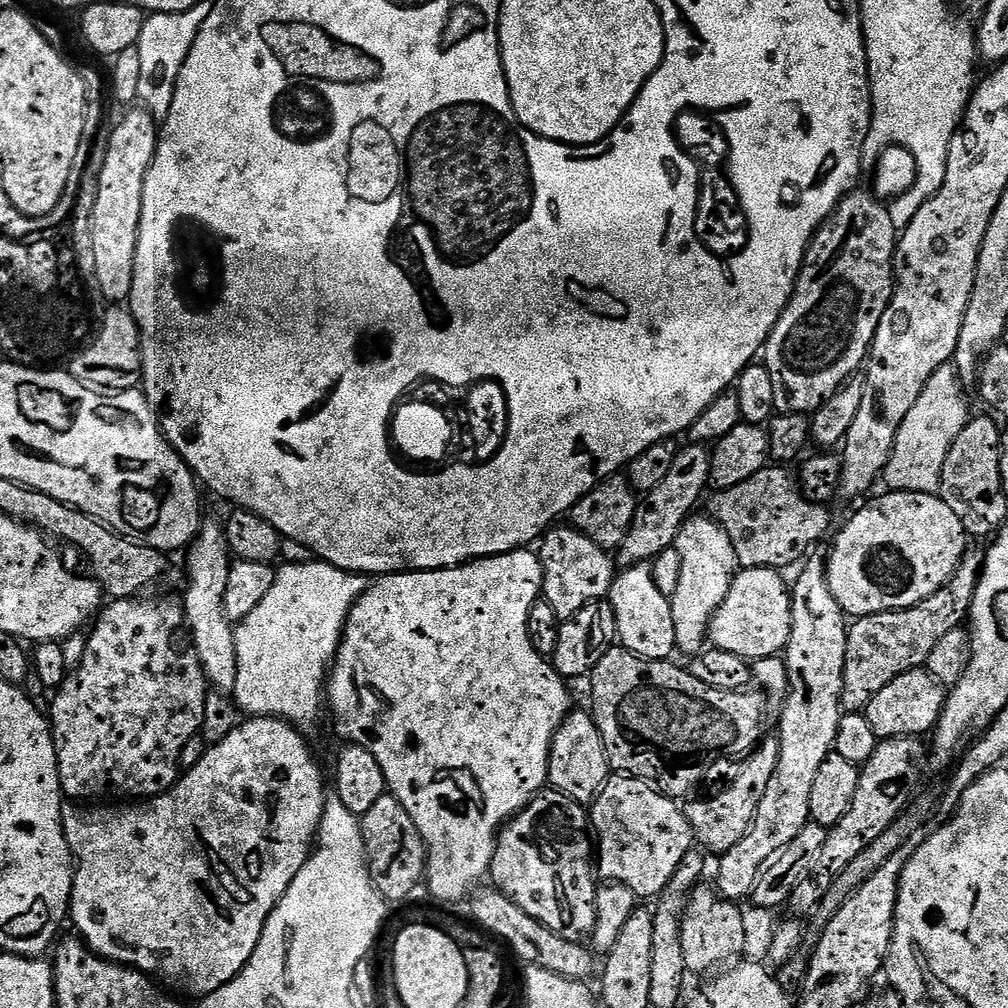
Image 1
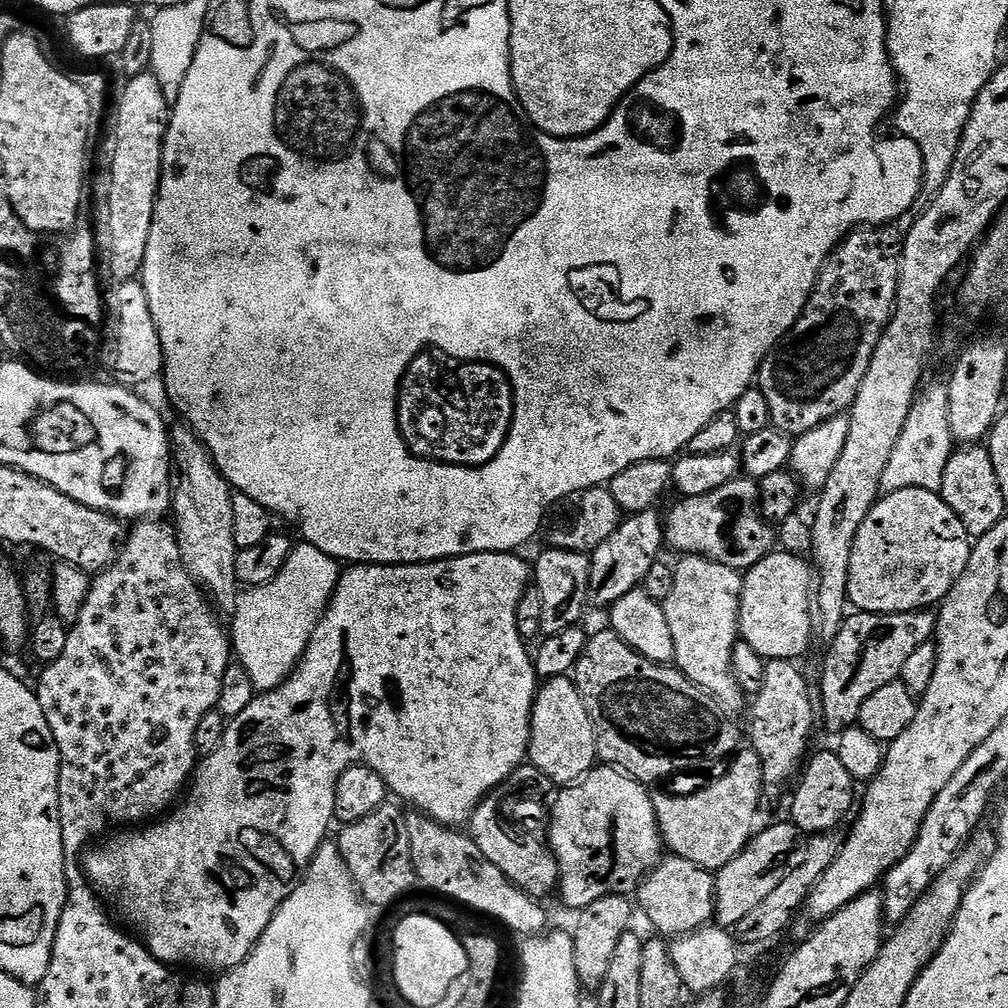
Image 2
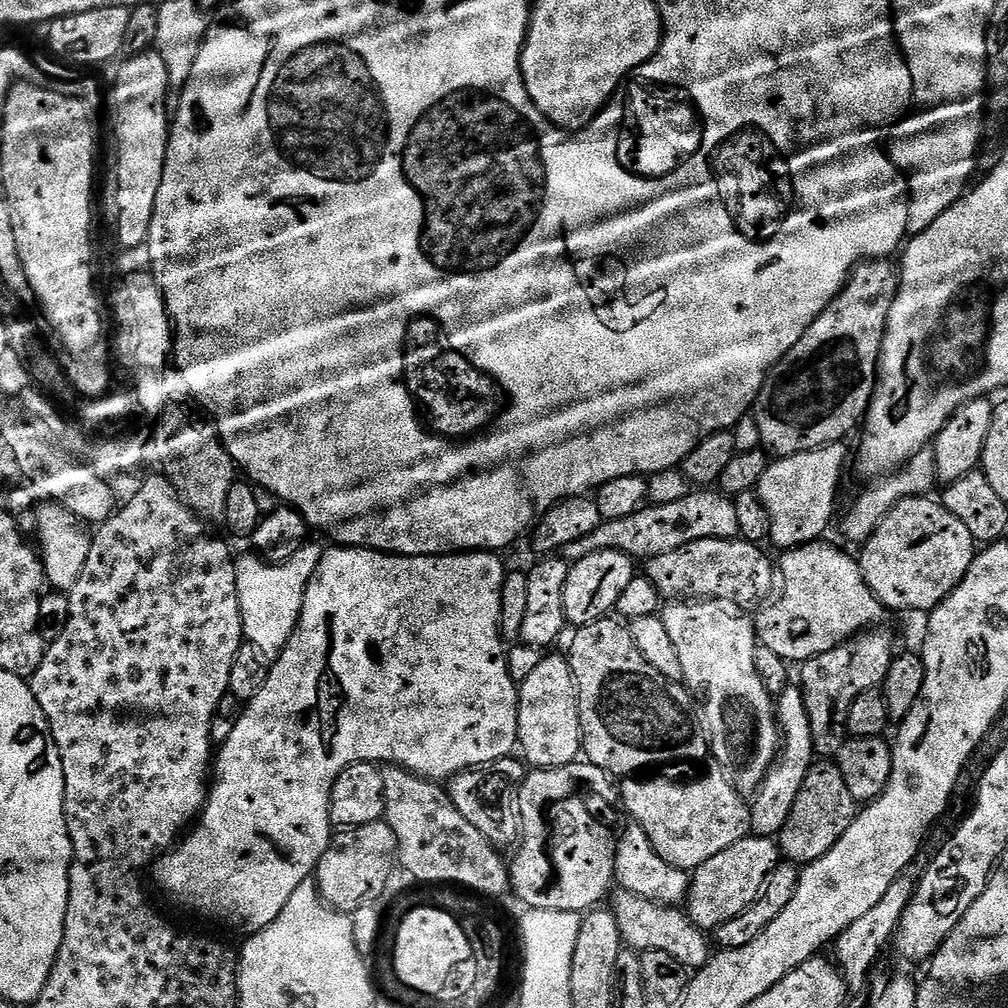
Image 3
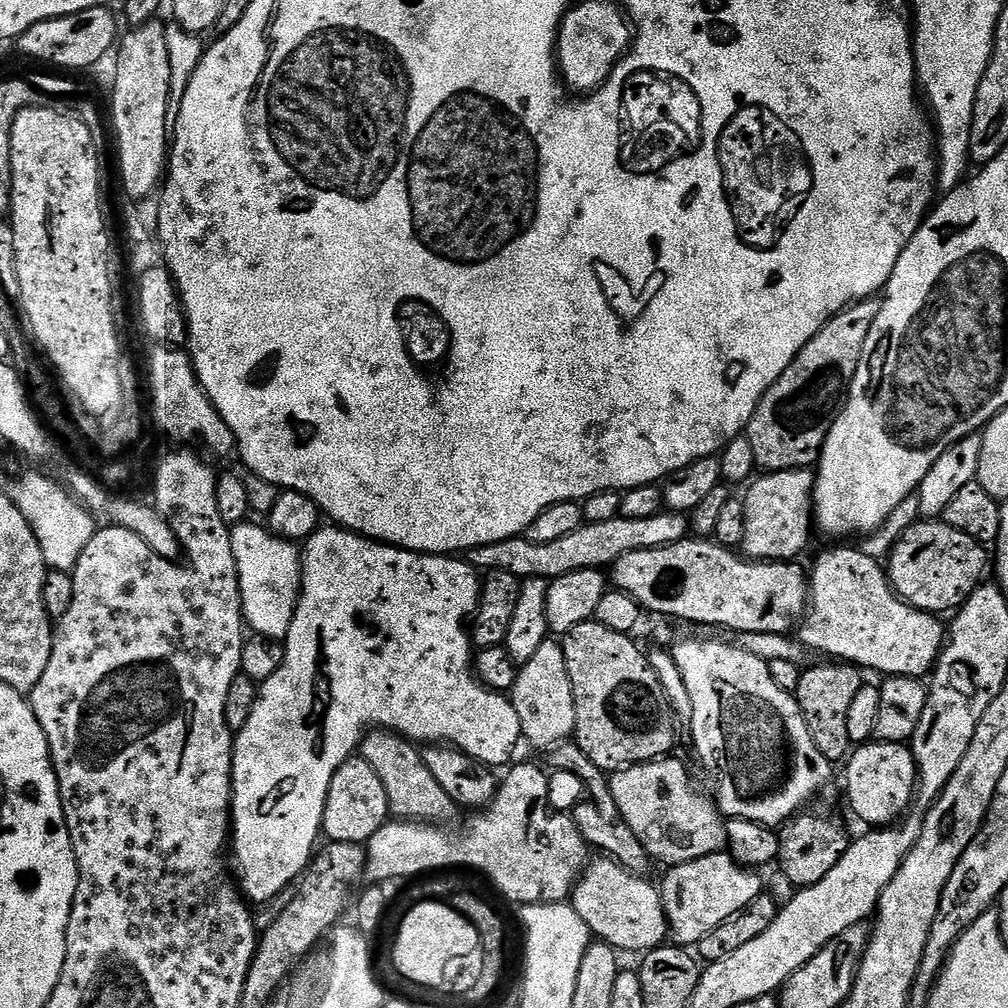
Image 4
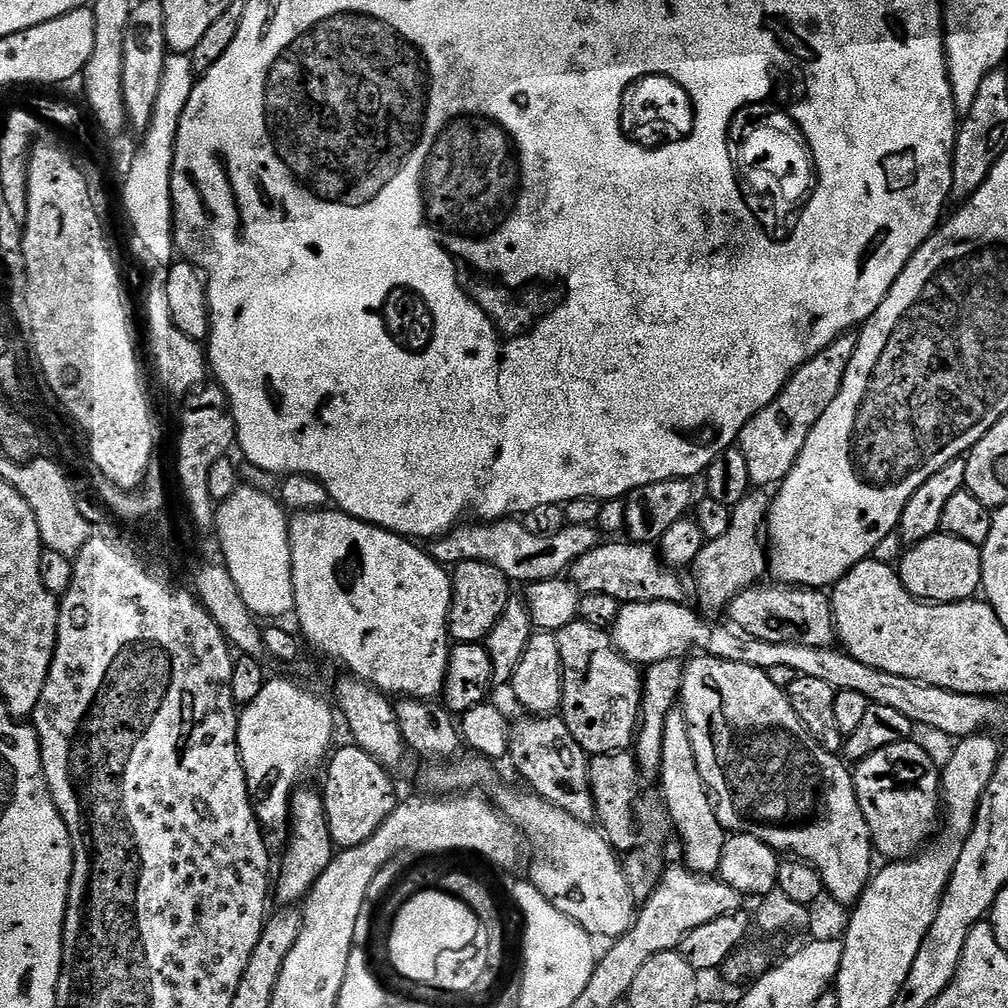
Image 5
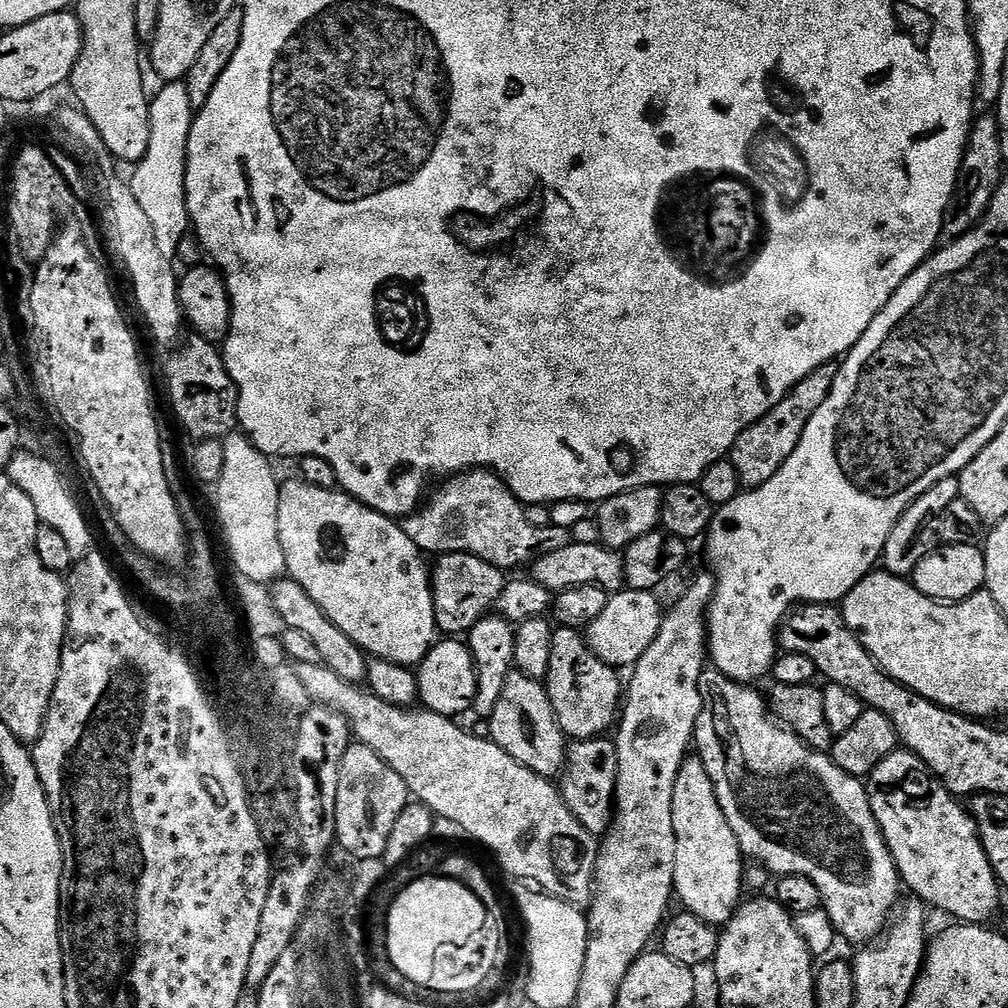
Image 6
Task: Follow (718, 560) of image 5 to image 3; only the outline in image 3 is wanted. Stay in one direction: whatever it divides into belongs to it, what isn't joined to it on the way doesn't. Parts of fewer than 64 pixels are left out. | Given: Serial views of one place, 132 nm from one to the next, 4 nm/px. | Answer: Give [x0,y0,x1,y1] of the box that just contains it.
[754,442,850,550]

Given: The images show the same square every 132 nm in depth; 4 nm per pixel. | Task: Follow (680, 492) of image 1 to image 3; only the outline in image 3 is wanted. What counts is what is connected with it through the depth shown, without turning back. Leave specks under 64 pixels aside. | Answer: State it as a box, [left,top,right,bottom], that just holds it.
[564,550,638,629]

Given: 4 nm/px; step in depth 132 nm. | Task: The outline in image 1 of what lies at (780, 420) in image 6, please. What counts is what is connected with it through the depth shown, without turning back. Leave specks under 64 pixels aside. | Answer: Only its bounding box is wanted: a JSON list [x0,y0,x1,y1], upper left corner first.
[762,190,898,414]

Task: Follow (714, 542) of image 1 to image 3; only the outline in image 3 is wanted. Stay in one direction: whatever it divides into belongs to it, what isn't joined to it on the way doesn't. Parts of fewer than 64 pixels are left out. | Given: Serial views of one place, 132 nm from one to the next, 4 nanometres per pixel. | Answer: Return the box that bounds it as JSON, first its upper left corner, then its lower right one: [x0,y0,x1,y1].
[662,600,781,797]

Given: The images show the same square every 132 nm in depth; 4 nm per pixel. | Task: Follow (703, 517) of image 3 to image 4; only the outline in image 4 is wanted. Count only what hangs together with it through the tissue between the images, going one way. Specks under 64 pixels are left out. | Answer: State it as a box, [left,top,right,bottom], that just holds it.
[466,510,690,582]

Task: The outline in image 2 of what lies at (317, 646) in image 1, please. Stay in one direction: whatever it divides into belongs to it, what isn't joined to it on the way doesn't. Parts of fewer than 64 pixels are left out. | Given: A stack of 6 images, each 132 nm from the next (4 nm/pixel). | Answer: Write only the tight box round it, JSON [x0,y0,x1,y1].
[230,542,341,693]

